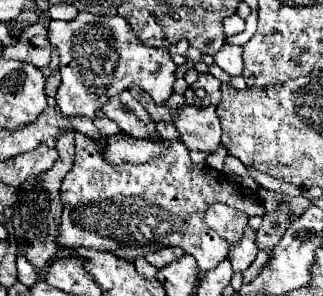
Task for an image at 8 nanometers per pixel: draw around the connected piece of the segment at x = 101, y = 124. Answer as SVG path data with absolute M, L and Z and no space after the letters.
M99 114L99 116L93 120L93 124L95 124L97 130L99 130L101 134L105 134L105 136L113 136L113 134L119 132L119 126L115 126L115 122L109 120L109 118L105 118L103 114Z

